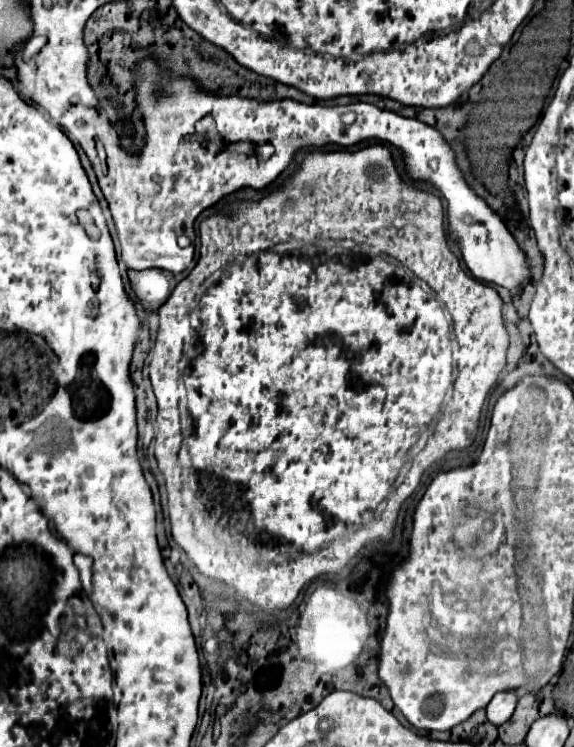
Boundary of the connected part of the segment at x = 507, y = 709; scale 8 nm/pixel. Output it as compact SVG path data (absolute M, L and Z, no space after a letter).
M502 691L502 693L494 695L494 699L490 701L490 705L486 707L488 721L492 725L496 725L496 727L500 727L502 723L506 723L512 717L514 709L516 709L516 701L518 701L518 697L516 697L514 691Z

